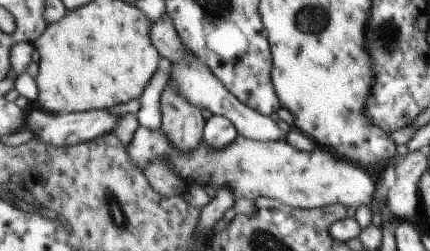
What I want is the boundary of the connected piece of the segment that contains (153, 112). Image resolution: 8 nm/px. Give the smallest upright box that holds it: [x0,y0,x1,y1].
[137,58,171,132]

